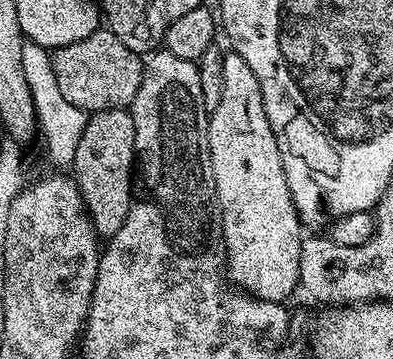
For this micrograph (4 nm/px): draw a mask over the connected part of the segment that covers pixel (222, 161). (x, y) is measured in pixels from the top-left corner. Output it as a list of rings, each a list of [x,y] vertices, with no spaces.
[[[235,52],[225,53],[222,64],[222,100],[218,100],[218,108],[214,108],[208,116],[208,147],[210,148],[210,164],[212,165],[212,182],[216,186],[216,205],[218,207],[218,225],[220,237],[222,239],[222,249],[226,255],[226,274],[233,287],[239,288],[254,298],[261,298],[267,302],[283,303],[284,298],[288,298],[292,293],[297,293],[300,284],[300,273],[298,264],[300,263],[300,243],[302,241],[302,223],[294,200],[290,196],[290,188],[286,184],[286,176],[282,168],[282,156],[278,152],[278,140],[270,128],[270,120],[264,111],[262,104],[262,88],[258,84],[258,76],[254,76],[254,71],[242,56]]]

